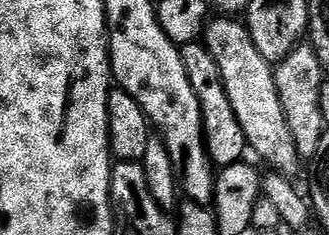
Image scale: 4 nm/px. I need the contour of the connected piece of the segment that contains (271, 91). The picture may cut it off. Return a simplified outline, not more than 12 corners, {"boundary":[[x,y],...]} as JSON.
{"boundary":[[212,18],[205,45],[247,146],[277,175],[301,166],[273,65],[246,22]]}

